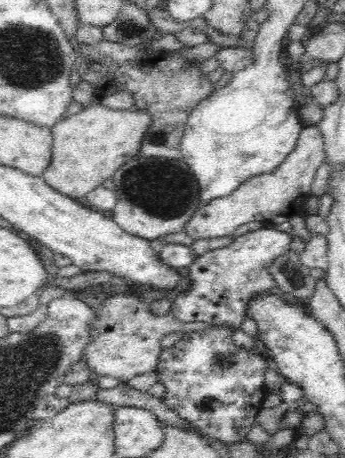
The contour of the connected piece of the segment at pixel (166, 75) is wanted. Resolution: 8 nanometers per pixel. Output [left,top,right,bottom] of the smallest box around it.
[75,29,214,160]

